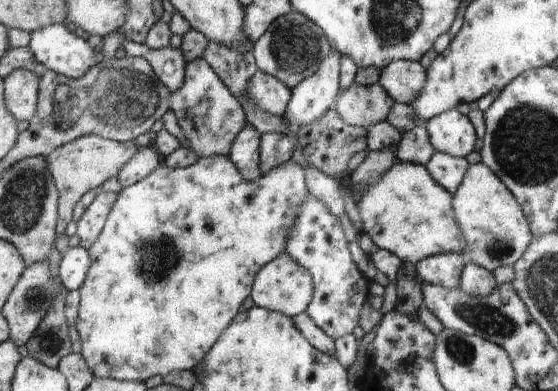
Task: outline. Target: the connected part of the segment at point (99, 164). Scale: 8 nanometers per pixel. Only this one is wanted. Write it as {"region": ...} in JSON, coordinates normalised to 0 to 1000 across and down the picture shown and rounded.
{"region":[[[151,345],[113,376],[100,379],[81,399],[86,414],[86,435],[99,458],[100,481],[106,488],[109,512],[109,540],[106,545],[100,588],[111,604],[118,578],[129,565],[133,532],[149,501],[165,483],[179,481],[194,455],[208,450],[211,435],[219,435],[247,389],[242,358],[219,366],[197,355],[179,353],[176,345]]]}

